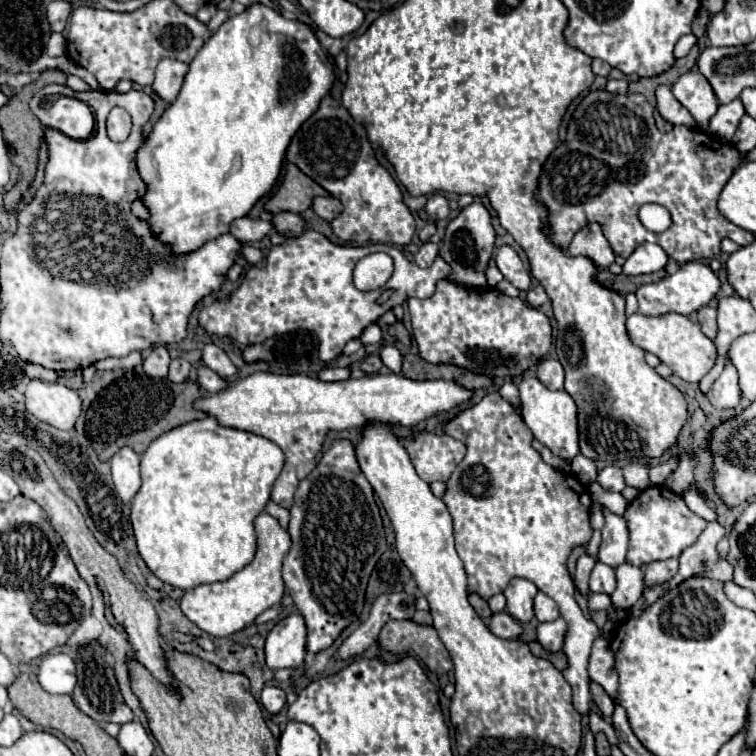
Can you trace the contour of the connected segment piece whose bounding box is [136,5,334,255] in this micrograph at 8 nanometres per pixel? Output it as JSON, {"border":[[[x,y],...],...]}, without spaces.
{"border":[[[252,5],[244,13],[234,15],[226,23],[222,23],[220,29],[204,43],[204,47],[198,51],[194,61],[190,63],[190,69],[186,73],[184,85],[182,85],[176,101],[170,103],[170,107],[154,123],[150,135],[146,137],[146,141],[142,143],[142,147],[138,149],[138,155],[136,155],[138,173],[146,185],[146,193],[142,195],[142,203],[150,211],[148,225],[150,225],[154,237],[160,243],[168,241],[172,247],[172,253],[184,255],[184,253],[192,253],[194,249],[200,249],[200,245],[214,241],[216,237],[228,233],[232,221],[246,217],[248,211],[256,205],[256,201],[260,197],[264,197],[274,187],[274,183],[278,181],[290,139],[294,137],[296,129],[300,129],[300,125],[320,107],[320,101],[326,97],[326,93],[332,89],[332,85],[334,85],[334,63],[326,55],[326,51],[320,47],[314,31],[308,29],[308,25],[304,25],[300,21],[288,21],[282,15],[278,15],[274,9],[264,7],[264,5]]]}

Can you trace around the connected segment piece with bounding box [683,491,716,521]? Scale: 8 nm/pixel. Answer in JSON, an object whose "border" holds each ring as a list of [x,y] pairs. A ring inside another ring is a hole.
{"border":[[[688,491],[683,495],[685,503],[689,509],[692,509],[696,515],[700,515],[702,519],[706,521],[714,521],[716,519],[716,513],[712,509],[708,509],[708,505],[704,503],[704,499],[693,491]]]}

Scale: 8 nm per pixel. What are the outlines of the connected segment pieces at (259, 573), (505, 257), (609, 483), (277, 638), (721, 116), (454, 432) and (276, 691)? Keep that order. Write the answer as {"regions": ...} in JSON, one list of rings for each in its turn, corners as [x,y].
{"regions":[[[[262,511],[254,519],[254,529],[258,537],[258,551],[252,563],[248,563],[244,569],[236,571],[230,579],[218,581],[218,583],[208,583],[208,585],[198,585],[194,589],[188,589],[182,597],[182,611],[184,615],[194,621],[202,631],[214,635],[214,637],[224,637],[230,633],[240,631],[244,625],[250,625],[262,611],[268,607],[280,603],[284,595],[284,581],[282,581],[282,559],[292,547],[292,539],[288,529],[284,529],[278,519]]],[[[502,245],[496,249],[496,257],[494,257],[498,269],[502,271],[502,275],[520,291],[528,291],[530,289],[530,273],[524,269],[518,253],[510,247],[510,245]]],[[[610,465],[610,467],[604,467],[600,473],[598,473],[598,483],[608,489],[608,491],[622,491],[626,487],[624,483],[624,477],[622,477],[622,469],[616,467],[616,465]]],[[[294,613],[278,621],[266,637],[266,665],[276,671],[282,667],[294,669],[304,663],[306,655],[306,623]]],[[[734,99],[734,101],[726,103],[726,105],[720,105],[718,113],[710,119],[708,133],[718,137],[720,141],[732,143],[734,133],[738,129],[738,123],[740,123],[740,119],[744,115],[746,115],[746,111],[744,111],[744,105],[742,105],[740,99]]],[[[488,393],[482,397],[480,403],[460,411],[454,419],[442,423],[442,431],[446,435],[458,437],[466,445],[466,457],[460,461],[456,471],[446,482],[446,495],[443,501],[454,521],[454,539],[456,551],[464,563],[468,575],[468,593],[480,595],[488,601],[492,595],[498,595],[506,589],[510,579],[524,577],[532,581],[542,593],[552,597],[558,607],[560,615],[568,623],[568,633],[564,639],[564,653],[568,657],[568,669],[564,669],[564,679],[570,683],[574,691],[574,709],[580,715],[590,713],[592,695],[588,689],[588,657],[594,639],[602,633],[594,621],[588,621],[578,603],[574,601],[574,583],[566,569],[566,559],[572,547],[588,543],[592,529],[590,529],[590,497],[584,485],[570,475],[556,471],[552,465],[544,463],[540,453],[532,447],[532,433],[524,425],[522,415],[516,411],[512,403],[500,397],[500,393]]],[[[266,685],[262,689],[262,699],[260,701],[270,713],[278,713],[286,703],[286,691],[276,687],[276,685]]]]}

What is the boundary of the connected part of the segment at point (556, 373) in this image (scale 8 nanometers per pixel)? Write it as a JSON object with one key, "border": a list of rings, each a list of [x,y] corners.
{"border":[[[542,359],[542,363],[536,369],[536,377],[548,389],[564,389],[564,369],[556,359]]]}

